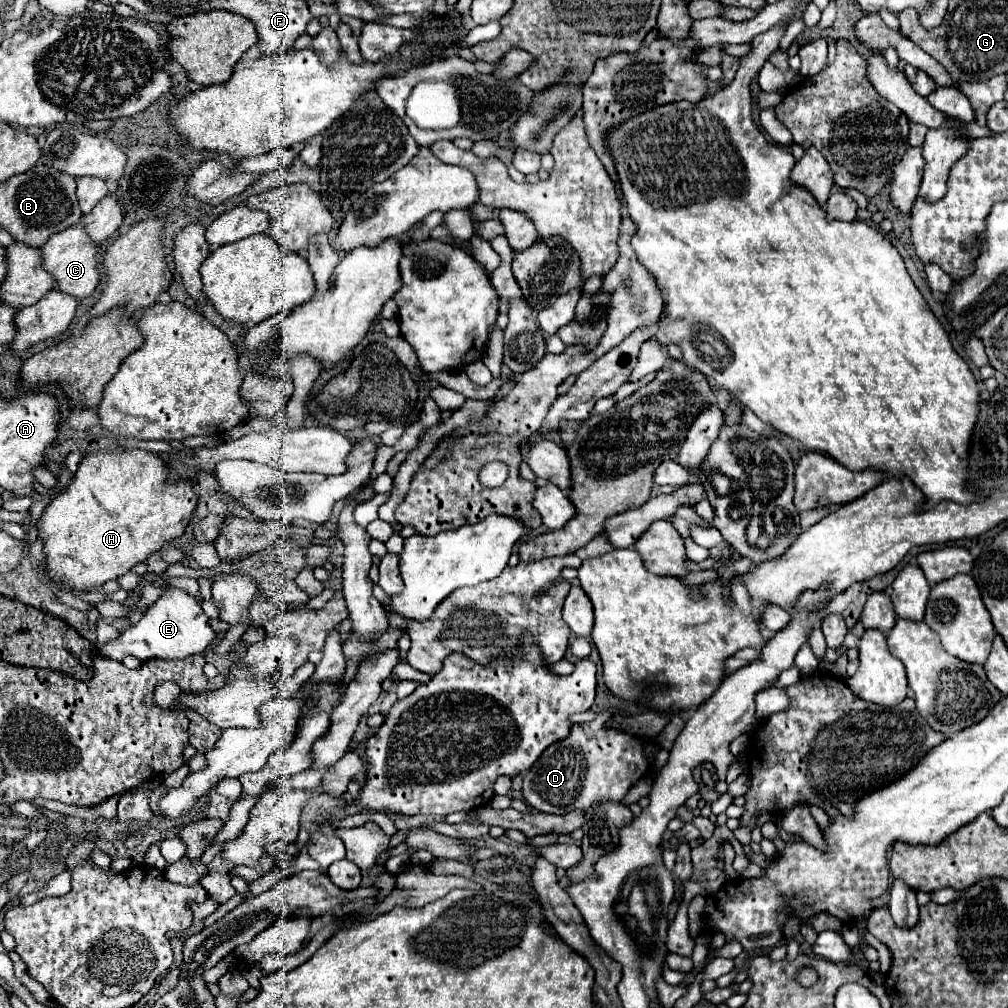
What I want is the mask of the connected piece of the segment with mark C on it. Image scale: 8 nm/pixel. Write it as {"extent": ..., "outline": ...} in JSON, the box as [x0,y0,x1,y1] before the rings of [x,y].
{"extent":[40,224,100,298],"outline":[[[80,224],[52,234],[48,242],[40,246],[40,252],[42,252],[42,268],[54,276],[56,282],[54,290],[62,290],[64,294],[70,294],[74,298],[86,298],[96,290],[100,280],[100,272],[98,272],[100,248],[86,236]]]}

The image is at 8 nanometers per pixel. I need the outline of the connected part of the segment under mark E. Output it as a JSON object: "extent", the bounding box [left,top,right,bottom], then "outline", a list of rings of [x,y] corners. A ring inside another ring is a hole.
{"extent":[98,588,218,662],"outline":[[[168,588],[166,594],[146,610],[138,624],[128,626],[118,640],[98,646],[98,650],[102,656],[112,660],[122,660],[126,656],[136,656],[142,662],[150,658],[180,660],[192,654],[206,652],[216,638],[218,632],[210,626],[210,618],[204,614],[200,604],[186,590]]]}

